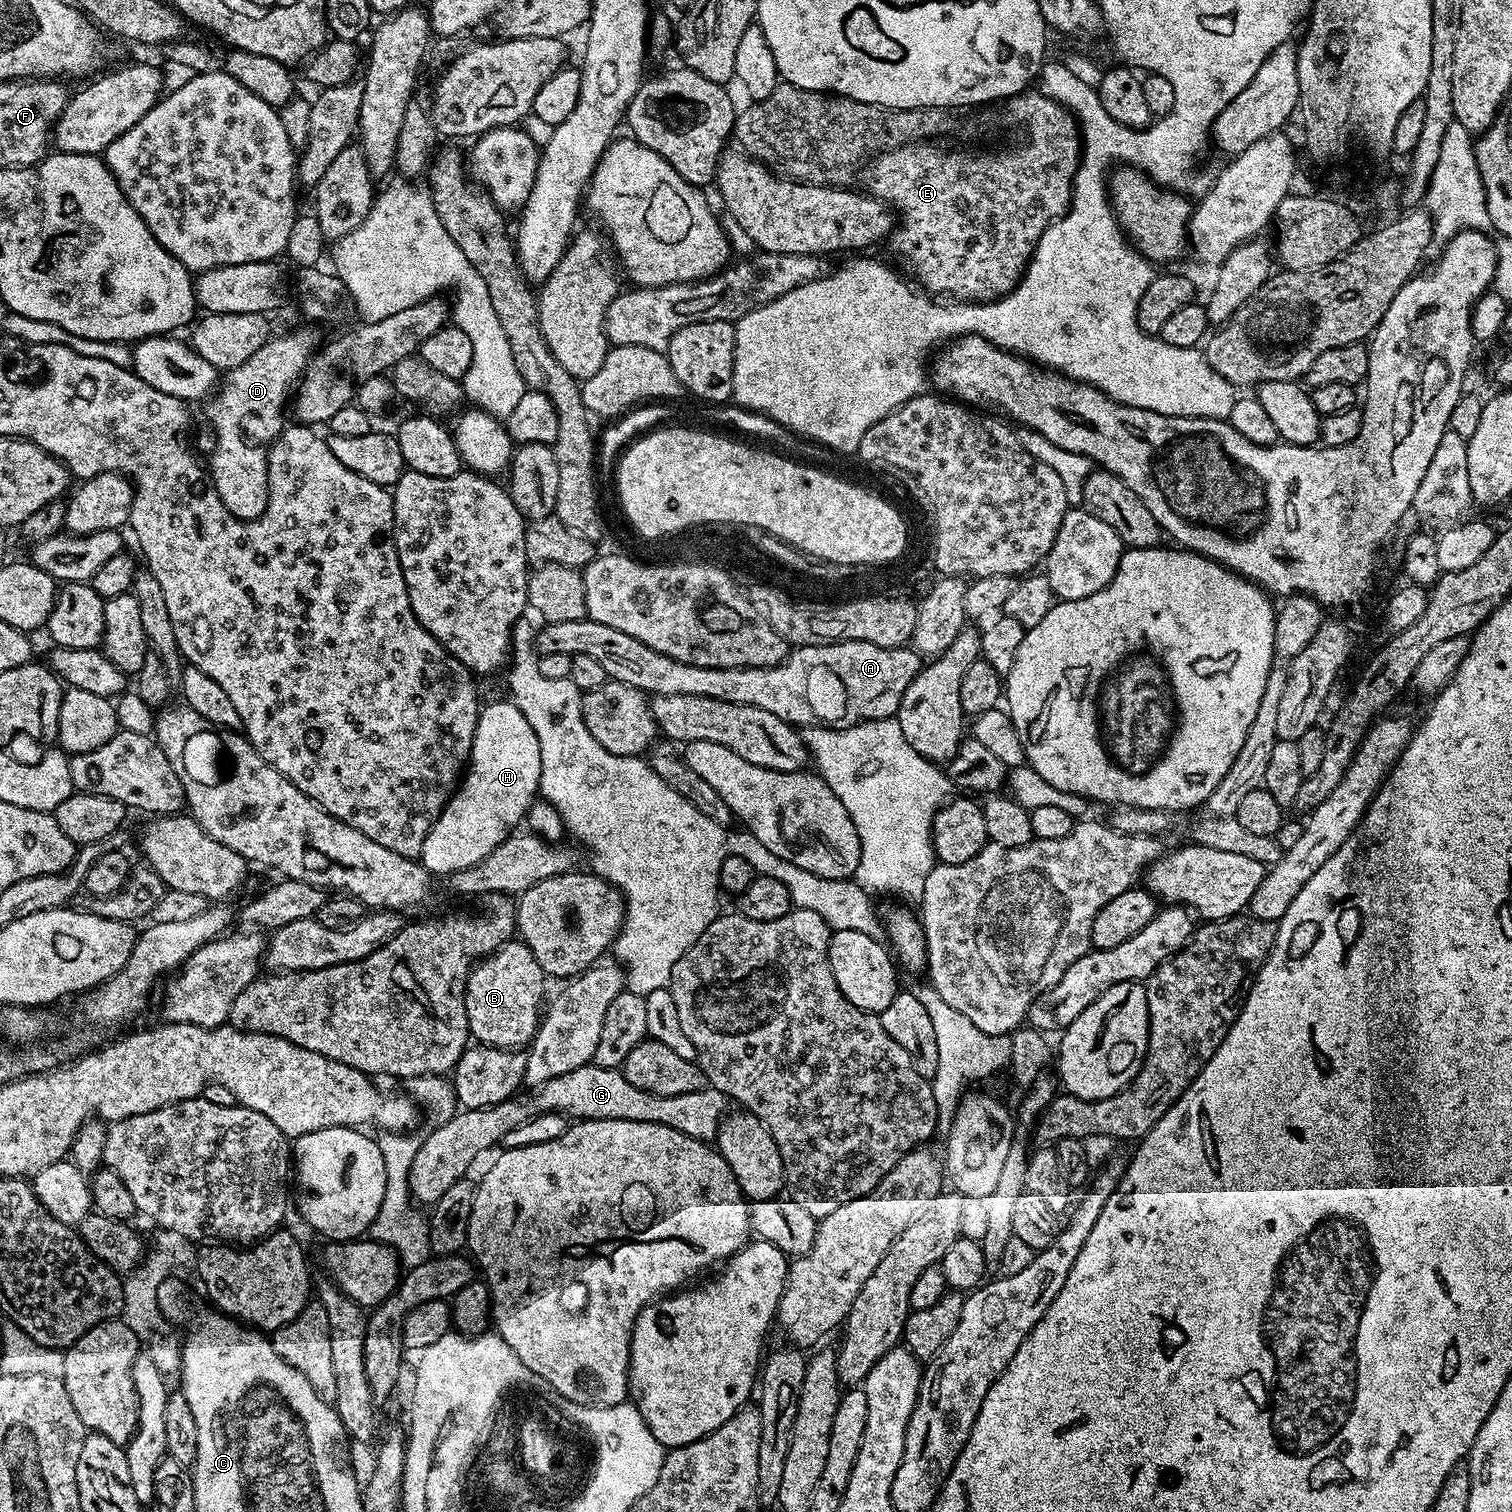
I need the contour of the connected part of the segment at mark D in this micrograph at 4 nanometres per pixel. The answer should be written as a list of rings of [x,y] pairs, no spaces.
[[[310,329],[288,332],[285,336],[273,335],[264,343],[262,350],[250,354],[242,366],[225,371],[218,384],[218,391],[207,401],[208,424],[216,435],[216,449],[212,452],[206,468],[212,471],[210,483],[216,487],[220,500],[230,510],[233,518],[242,521],[257,520],[268,505],[268,450],[272,441],[284,431],[284,407],[289,407],[294,389],[301,383],[308,369],[308,362],[317,351],[316,336]]]

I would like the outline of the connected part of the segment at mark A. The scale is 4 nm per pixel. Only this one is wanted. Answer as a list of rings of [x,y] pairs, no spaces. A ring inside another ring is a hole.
[[[587,618],[578,622],[547,622],[543,627],[537,631],[534,641],[539,655],[590,654],[590,658],[597,660],[602,670],[606,670],[609,678],[634,686],[645,694],[698,694],[726,702],[758,706],[762,710],[770,710],[770,714],[778,714],[778,718],[793,726],[808,726],[815,722],[829,728],[848,728],[861,720],[895,717],[900,711],[906,686],[914,682],[922,667],[920,653],[911,646],[887,648],[874,646],[874,642],[843,640],[837,644],[801,644],[793,647],[784,661],[769,668],[703,668],[678,662],[666,654],[658,654],[658,650],[650,650],[650,646],[638,642],[638,638],[630,638],[630,634],[614,630],[614,626],[602,626],[602,622]]]

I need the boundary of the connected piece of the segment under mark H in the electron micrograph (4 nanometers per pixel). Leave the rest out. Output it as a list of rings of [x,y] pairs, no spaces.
[[[504,700],[481,707],[466,771],[422,842],[418,859],[433,877],[443,878],[482,862],[482,858],[519,825],[516,823],[527,817],[528,808],[537,799],[540,787],[538,738],[522,710]]]

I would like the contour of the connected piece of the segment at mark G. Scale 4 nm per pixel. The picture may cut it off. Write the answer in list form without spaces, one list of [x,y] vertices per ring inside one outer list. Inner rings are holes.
[[[586,1063],[578,1070],[570,1070],[570,1074],[562,1074],[558,1078],[550,1078],[550,1082],[540,1084],[531,1089],[528,1104],[533,1113],[559,1112],[561,1116],[581,1120],[629,1120],[630,1122],[654,1122],[662,1126],[670,1126],[682,1134],[695,1140],[715,1141],[716,1132],[720,1129],[720,1121],[729,1111],[730,1104],[723,1092],[717,1088],[706,1086],[702,1090],[694,1090],[690,1094],[674,1094],[673,1096],[655,1096],[646,1090],[638,1090],[638,1086],[630,1086],[626,1082],[623,1071],[615,1068],[599,1068],[594,1063]]]

